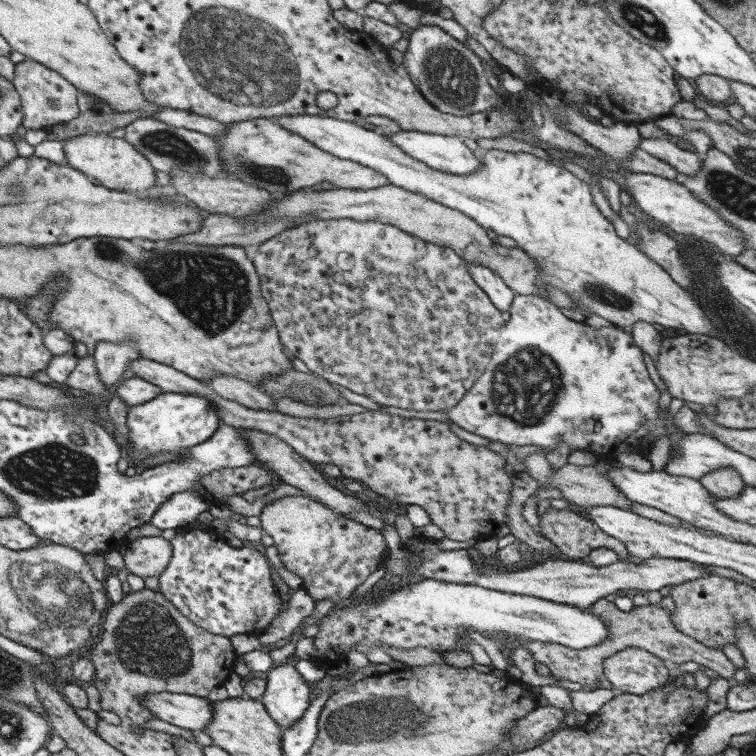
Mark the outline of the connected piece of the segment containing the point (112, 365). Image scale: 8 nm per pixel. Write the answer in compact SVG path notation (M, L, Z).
M99 342L92 353L94 372L98 382L107 389L112 389L121 377L121 374L128 370L128 363L136 360L141 354L136 352L133 344L131 343L120 343L113 345L110 343Z

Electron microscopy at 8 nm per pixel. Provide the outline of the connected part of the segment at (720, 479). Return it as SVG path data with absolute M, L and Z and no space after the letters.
M717 468L698 478L699 483L707 489L707 492L717 498L733 498L743 492L744 482L739 472L733 468Z

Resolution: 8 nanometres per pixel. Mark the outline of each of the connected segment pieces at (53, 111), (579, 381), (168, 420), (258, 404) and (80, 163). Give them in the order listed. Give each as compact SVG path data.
M25 58L14 64L12 85L19 95L21 124L25 129L43 131L55 124L69 122L79 114L76 104L77 89L58 72L45 68L33 59Z
M514 295L509 312L509 320L500 329L500 335L496 345L492 348L491 358L487 362L483 373L476 379L476 382L467 389L467 392L459 399L459 402L450 409L445 410L450 422L463 428L467 432L483 437L488 441L499 442L503 445L511 446L537 446L547 448L551 452L557 448L559 442L563 442L572 451L588 451L600 459L613 462L615 456L621 453L633 454L639 452L648 456L655 441L661 436L669 439L669 449L678 446L678 443L686 436L679 428L673 425L673 414L668 414L668 410L657 411L657 400L659 391L655 384L649 379L645 364L642 363L642 351L633 343L628 332L624 332L621 327L609 326L608 328L591 328L584 322L573 322L565 318L555 305L547 300L535 295Z
M162 392L155 398L143 404L129 406L126 414L125 425L128 434L128 443L132 444L138 452L143 455L157 455L157 453L177 453L187 448L195 447L197 444L208 440L220 425L219 411L215 405L211 405L203 395L197 393L172 393Z
M216 375L207 384L217 396L233 400L245 408L275 412L275 401L247 382L226 375Z
M85 133L65 138L62 143L67 164L82 172L89 180L95 178L105 188L137 193L155 184L155 169L123 138L111 137L107 133Z

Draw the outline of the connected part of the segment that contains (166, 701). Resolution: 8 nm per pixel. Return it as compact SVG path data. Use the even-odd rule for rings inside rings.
M155 692L139 696L136 704L144 710L151 711L155 718L190 731L203 730L213 718L207 698L188 694Z

